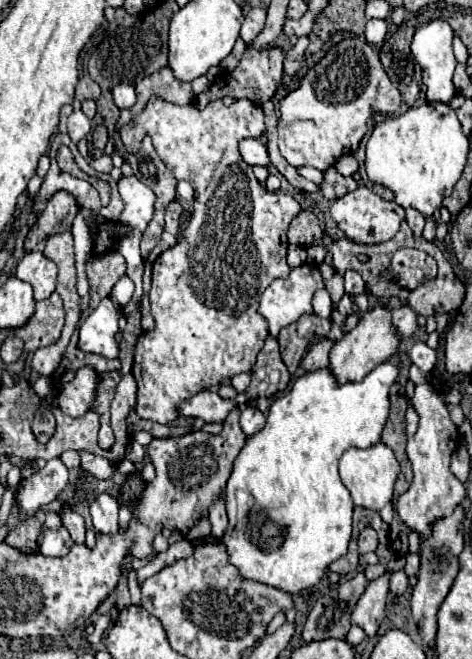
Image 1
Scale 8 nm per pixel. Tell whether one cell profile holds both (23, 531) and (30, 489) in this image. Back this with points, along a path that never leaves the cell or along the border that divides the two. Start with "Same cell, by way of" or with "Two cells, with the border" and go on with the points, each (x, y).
Two cells, with the border (14, 506), (18, 509), (19, 519), (22, 522), (27, 522), (35, 516), (35, 513), (40, 508), (58, 499)

